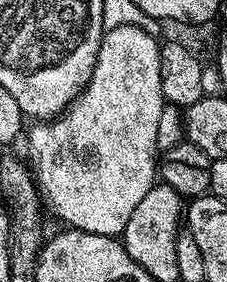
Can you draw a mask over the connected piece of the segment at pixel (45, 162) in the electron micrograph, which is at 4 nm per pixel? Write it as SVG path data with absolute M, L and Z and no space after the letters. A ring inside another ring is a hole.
M121 26L108 29L103 36L103 43L99 46L99 55L93 68L93 76L89 80L87 89L71 103L65 116L58 120L48 121L46 124L35 124L31 130L31 150L35 153L35 166L33 162L33 176L41 189L42 197L67 221L66 225L72 230L84 230L90 234L122 235L125 224L133 216L133 208L141 204L145 192L157 182L157 119L161 116L161 108L165 105L161 92L161 60L159 59L160 43L156 35L150 34L137 26Z

